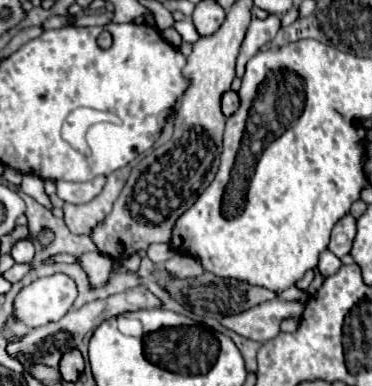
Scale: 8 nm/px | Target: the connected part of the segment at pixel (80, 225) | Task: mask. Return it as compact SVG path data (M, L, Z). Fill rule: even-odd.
M125 166L121 170L115 170L107 176L107 184L101 190L95 200L87 204L63 204L65 210L65 224L73 234L91 234L93 228L105 220L105 216L111 212L113 202L117 200L119 192L123 190L127 178L129 178L131 166Z

